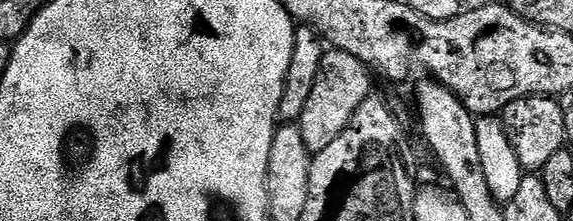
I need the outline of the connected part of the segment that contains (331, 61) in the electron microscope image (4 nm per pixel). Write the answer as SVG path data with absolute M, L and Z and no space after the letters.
M327 50L320 58L313 90L309 93L309 102L305 102L305 110L301 110L301 118L297 121L308 153L321 154L325 146L339 140L345 126L349 126L349 122L358 114L361 102L365 102L372 95L371 79L373 76L367 65L353 58L353 54Z

